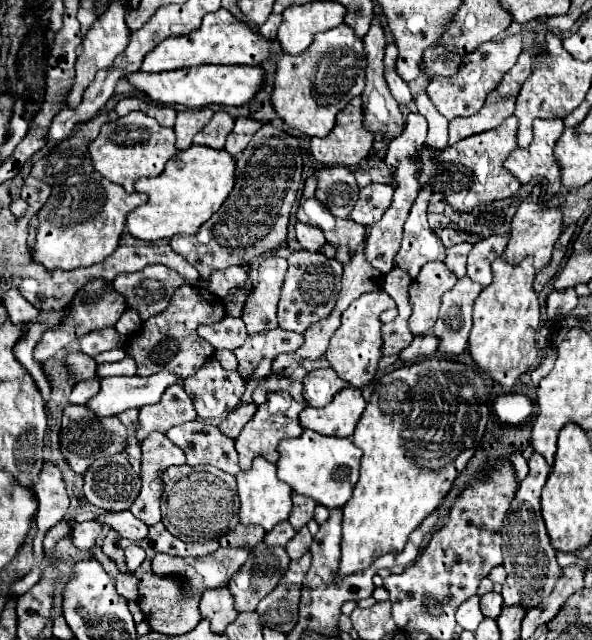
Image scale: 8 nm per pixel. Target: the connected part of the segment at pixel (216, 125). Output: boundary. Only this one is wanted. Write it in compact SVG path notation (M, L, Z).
M218 111L210 119L210 123L194 137L194 143L214 147L214 149L224 149L224 141L232 131L232 127L234 127L234 117L224 111Z

